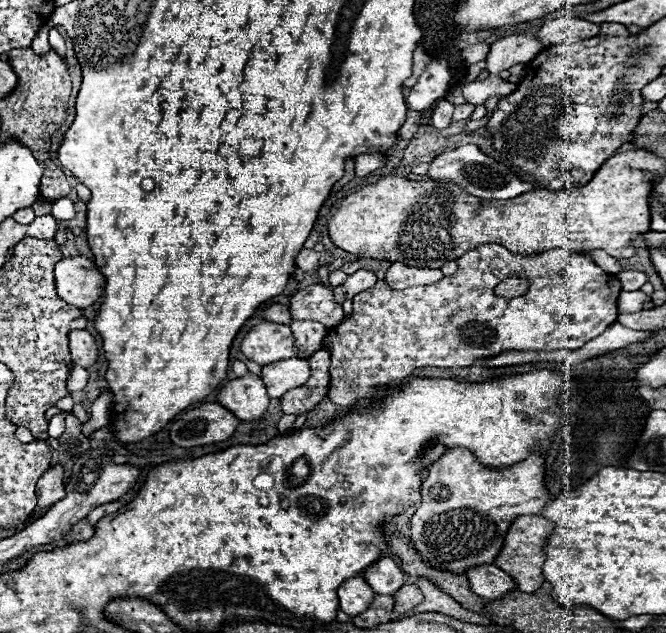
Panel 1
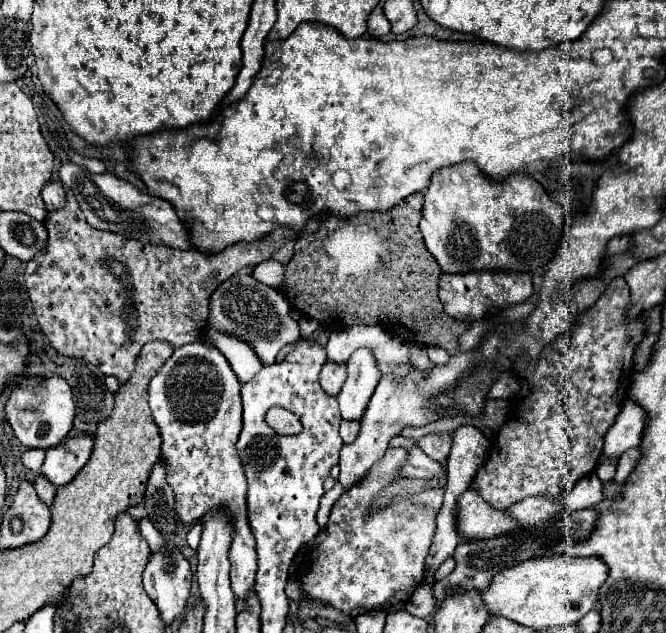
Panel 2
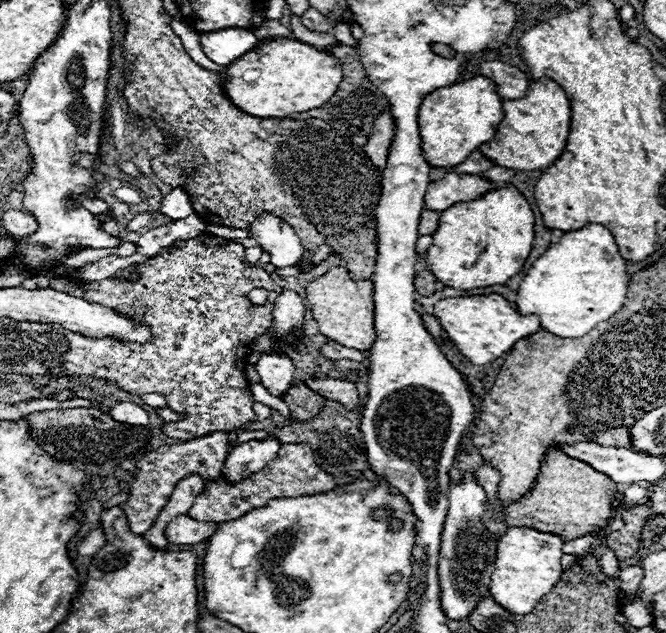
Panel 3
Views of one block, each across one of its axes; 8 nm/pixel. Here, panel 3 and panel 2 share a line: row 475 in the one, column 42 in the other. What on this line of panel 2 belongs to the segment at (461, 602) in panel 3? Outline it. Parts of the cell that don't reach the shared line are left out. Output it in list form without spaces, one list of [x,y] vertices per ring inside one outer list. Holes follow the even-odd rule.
[[[80,436],[80,438],[70,438],[70,440],[58,444],[56,448],[46,450],[42,474],[54,486],[68,484],[88,462],[92,446],[94,446],[94,442],[90,436]]]

